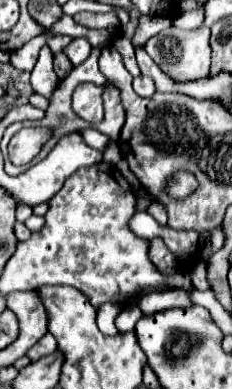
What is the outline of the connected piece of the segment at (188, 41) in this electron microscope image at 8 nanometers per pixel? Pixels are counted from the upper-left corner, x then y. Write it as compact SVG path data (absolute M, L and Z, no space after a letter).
M169 28L145 42L147 54L155 60L155 64L171 76L175 82L189 82L189 80L199 80L209 74L209 64L211 64L211 48L209 48L209 30L207 28L197 28L193 32L185 30L175 30Z

